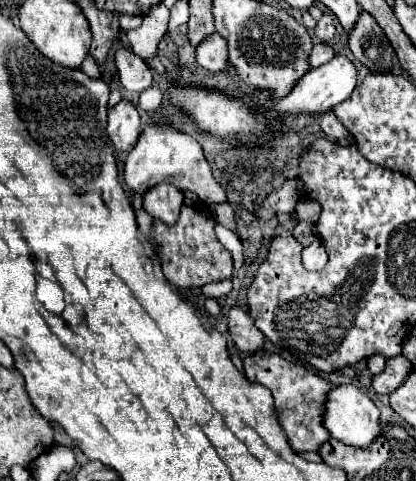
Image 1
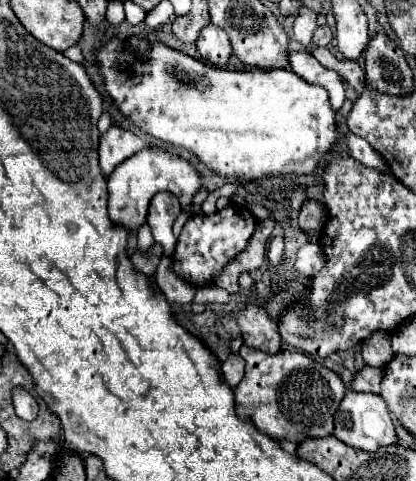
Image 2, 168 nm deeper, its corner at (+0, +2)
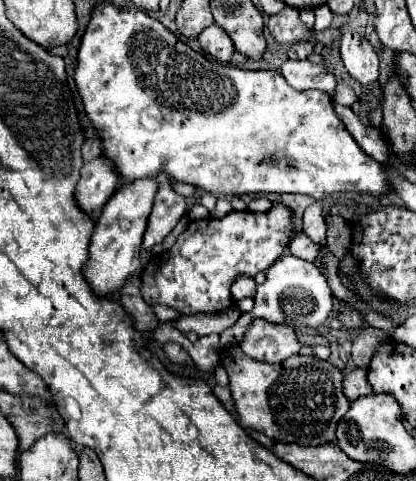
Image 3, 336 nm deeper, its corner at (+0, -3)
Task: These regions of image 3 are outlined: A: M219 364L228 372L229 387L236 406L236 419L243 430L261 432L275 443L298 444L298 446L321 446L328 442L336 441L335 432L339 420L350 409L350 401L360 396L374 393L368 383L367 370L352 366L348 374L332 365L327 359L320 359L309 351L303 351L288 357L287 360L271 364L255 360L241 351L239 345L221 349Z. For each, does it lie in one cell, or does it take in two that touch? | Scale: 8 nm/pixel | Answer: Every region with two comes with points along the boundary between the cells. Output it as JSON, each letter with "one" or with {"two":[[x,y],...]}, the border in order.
{"A":{"two":[[344,373],[342,377],[342,391],[351,400]]}}

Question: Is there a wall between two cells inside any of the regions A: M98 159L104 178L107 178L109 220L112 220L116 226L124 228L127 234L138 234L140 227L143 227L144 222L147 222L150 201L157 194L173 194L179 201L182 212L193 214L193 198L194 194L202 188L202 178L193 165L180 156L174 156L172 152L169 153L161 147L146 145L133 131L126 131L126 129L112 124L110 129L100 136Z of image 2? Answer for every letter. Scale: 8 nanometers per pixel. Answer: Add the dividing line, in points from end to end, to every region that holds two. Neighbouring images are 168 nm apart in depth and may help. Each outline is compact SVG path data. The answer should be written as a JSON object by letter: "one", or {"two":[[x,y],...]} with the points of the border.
{"A":{"two":[[149,147],[138,150],[124,160],[107,178]]}}

